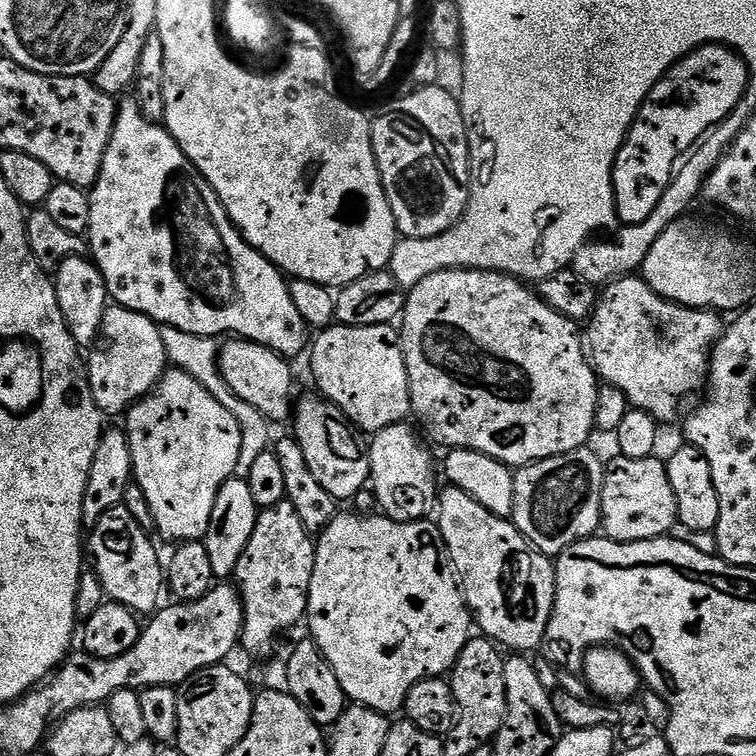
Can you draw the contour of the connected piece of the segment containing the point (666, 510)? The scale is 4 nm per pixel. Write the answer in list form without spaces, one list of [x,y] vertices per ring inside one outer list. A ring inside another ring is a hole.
[[[655,455],[646,458],[615,457],[613,464],[607,465],[604,473],[604,489],[602,490],[602,532],[607,539],[618,540],[622,544],[639,540],[658,540],[667,537],[678,523],[676,515],[676,499],[670,486],[668,466],[663,459],[656,460]]]

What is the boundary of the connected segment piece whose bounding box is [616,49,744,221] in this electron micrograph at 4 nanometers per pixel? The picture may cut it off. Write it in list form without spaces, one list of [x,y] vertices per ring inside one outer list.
[[[708,49],[696,53],[696,56],[692,56],[690,60],[685,60],[680,68],[676,68],[672,76],[667,77],[667,80],[656,88],[648,101],[647,108],[644,108],[643,115],[639,115],[639,124],[632,134],[631,144],[625,148],[623,156],[620,156],[619,168],[616,172],[616,185],[619,188],[617,203],[620,205],[620,213],[624,220],[643,220],[652,211],[653,205],[657,204],[667,185],[669,168],[677,153],[680,153],[680,149],[694,144],[712,121],[719,122],[719,118],[736,103],[737,96],[744,92],[743,87],[744,69],[740,67],[739,61],[734,60],[728,52]]]

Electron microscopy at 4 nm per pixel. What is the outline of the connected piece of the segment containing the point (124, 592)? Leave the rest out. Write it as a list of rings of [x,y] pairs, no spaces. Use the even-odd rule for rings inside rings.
[[[126,507],[106,510],[102,518],[98,518],[96,525],[90,529],[90,535],[86,540],[86,552],[90,557],[91,567],[94,569],[96,577],[102,582],[105,597],[113,604],[126,606],[130,611],[137,614],[152,614],[161,607],[160,595],[166,592],[166,568],[162,563],[162,556],[156,553],[156,548],[152,545],[153,537],[145,532],[138,522],[134,522],[134,514]]]

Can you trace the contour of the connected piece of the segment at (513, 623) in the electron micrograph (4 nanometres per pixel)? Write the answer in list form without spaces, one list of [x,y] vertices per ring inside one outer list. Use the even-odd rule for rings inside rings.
[[[451,486],[445,489],[438,496],[438,527],[475,627],[497,645],[505,649],[512,648],[508,650],[513,653],[532,654],[536,647],[544,644],[544,635],[554,610],[556,569],[553,561],[533,548],[511,519],[495,516],[490,510],[486,510],[486,506],[474,502],[474,498],[470,498],[470,494],[462,490]]]

